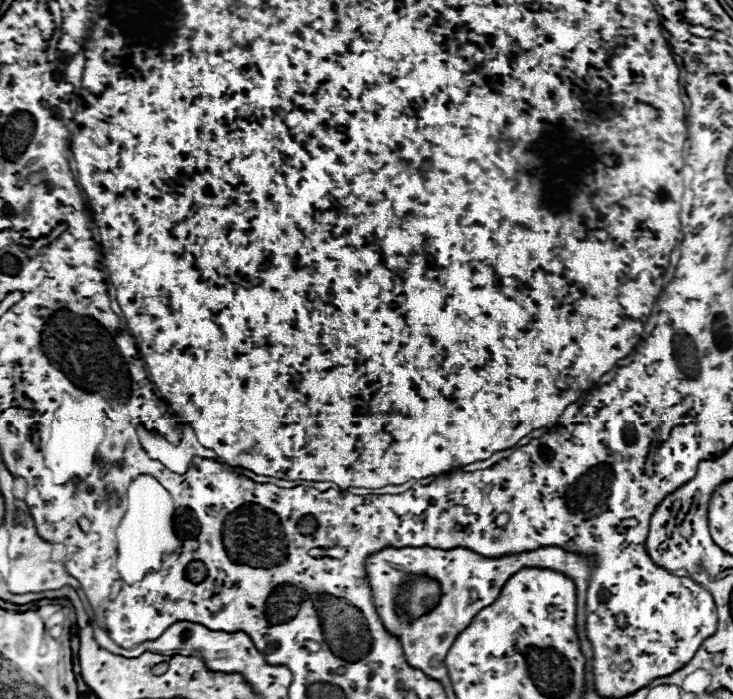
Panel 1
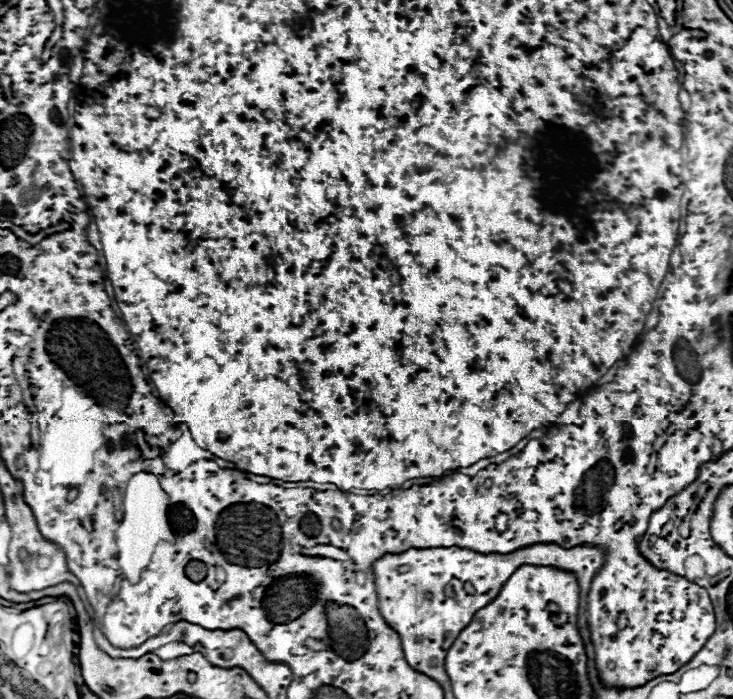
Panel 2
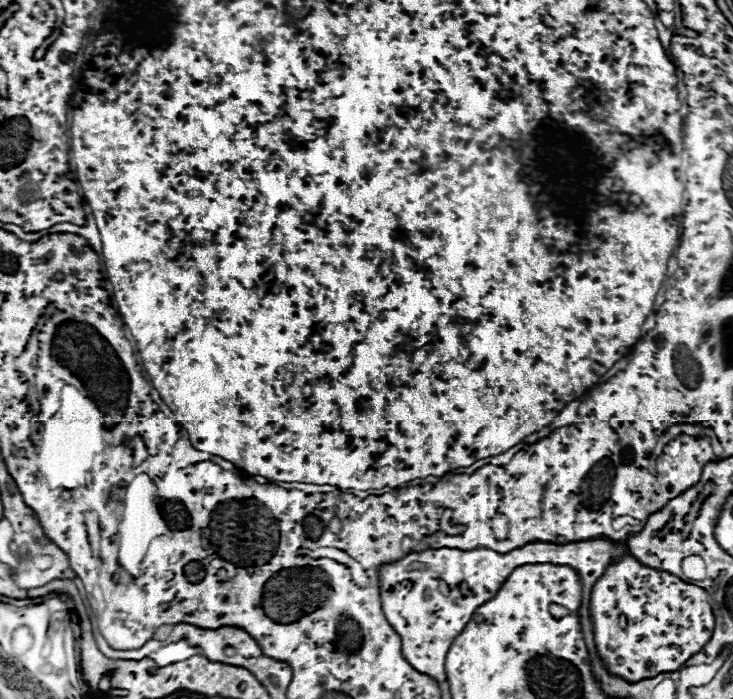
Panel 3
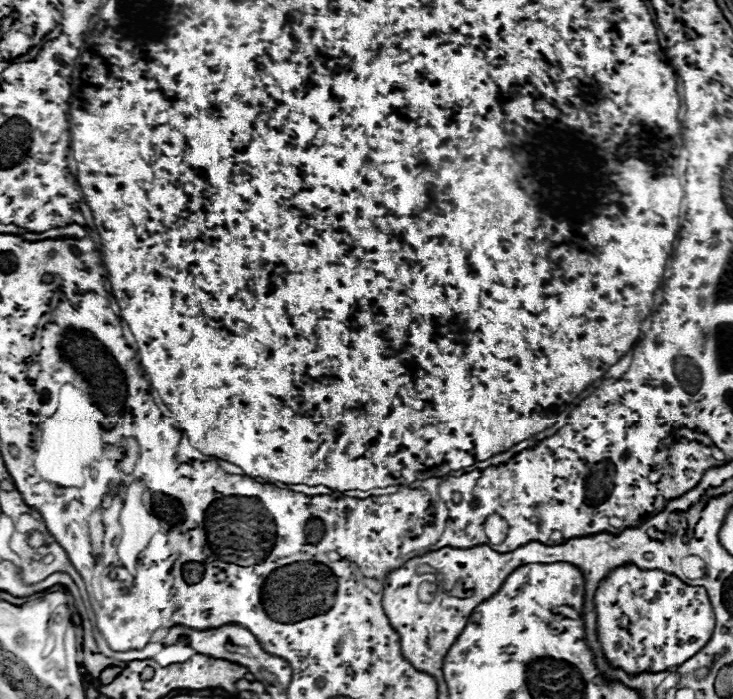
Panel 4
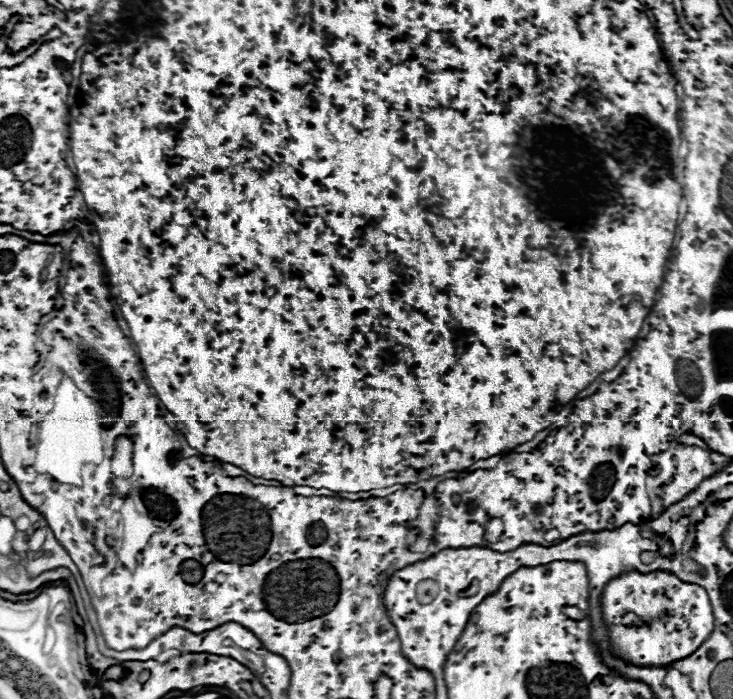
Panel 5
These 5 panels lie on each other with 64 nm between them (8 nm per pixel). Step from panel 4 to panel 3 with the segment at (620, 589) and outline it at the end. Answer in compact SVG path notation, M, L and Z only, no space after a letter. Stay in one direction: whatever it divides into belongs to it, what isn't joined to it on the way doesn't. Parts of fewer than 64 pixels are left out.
M622 558L622 562L610 564L602 574L602 582L594 584L590 598L590 612L594 620L594 640L598 654L608 668L608 672L626 678L628 682L638 682L642 678L656 676L660 672L674 672L684 666L684 662L700 652L714 632L714 614L710 606L710 596L704 588L686 584L674 574L642 566L636 558Z

